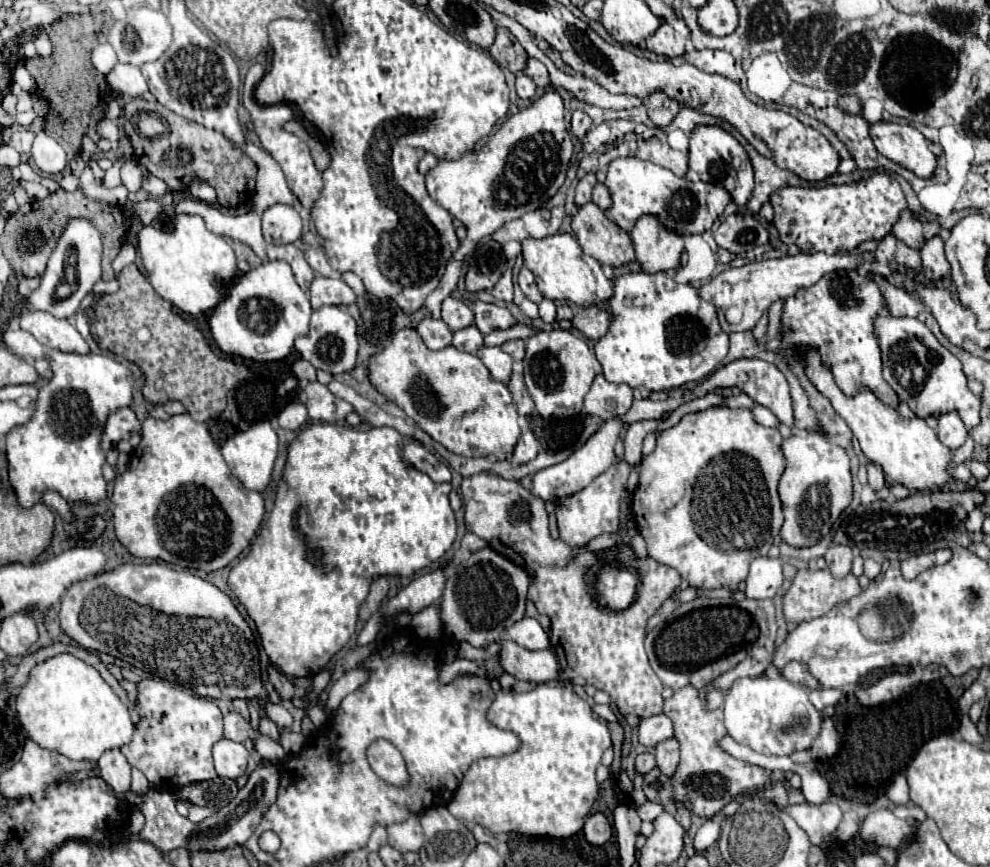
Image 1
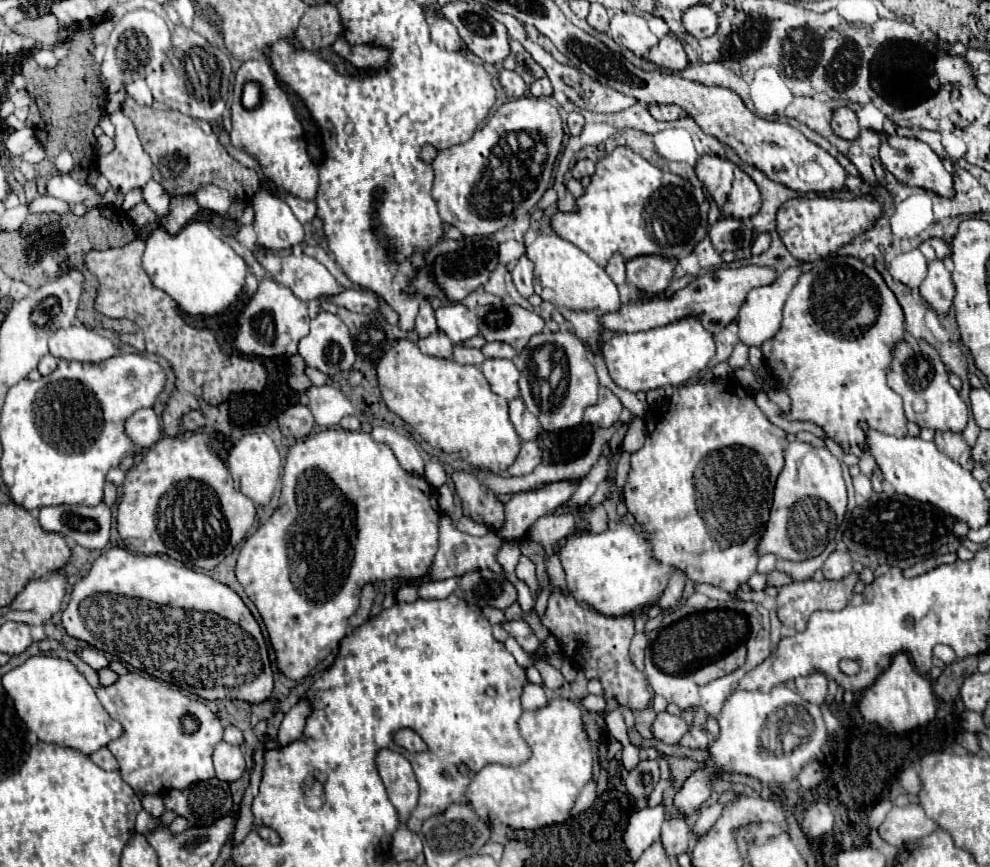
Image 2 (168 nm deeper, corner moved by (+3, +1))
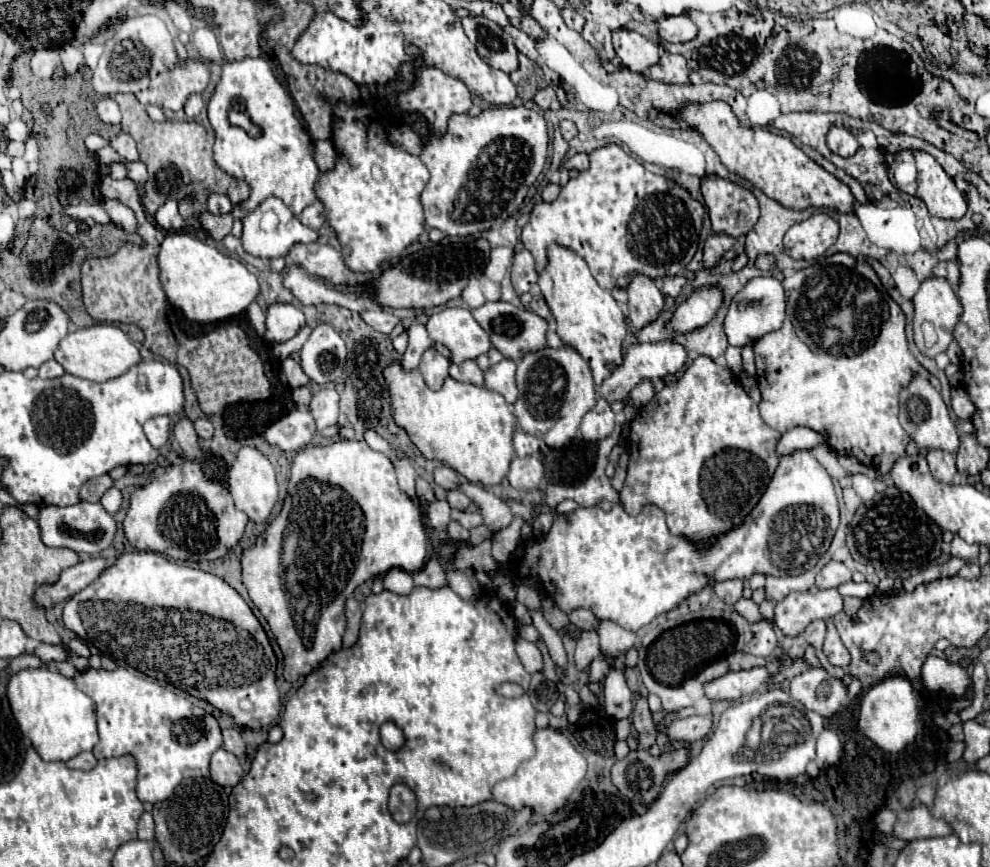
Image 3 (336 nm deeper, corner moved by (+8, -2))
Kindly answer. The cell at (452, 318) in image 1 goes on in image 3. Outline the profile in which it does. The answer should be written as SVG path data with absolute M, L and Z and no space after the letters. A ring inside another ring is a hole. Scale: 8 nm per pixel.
M455 307L431 315L427 331L435 343L443 343L451 349L453 363L459 363L459 359L475 359L491 349L487 333L479 327L469 309Z

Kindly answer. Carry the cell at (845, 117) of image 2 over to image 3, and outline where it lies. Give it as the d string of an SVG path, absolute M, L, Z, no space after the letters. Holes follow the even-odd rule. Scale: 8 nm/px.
M833 125L833 127L829 129L829 133L827 133L827 145L831 147L833 153L843 155L843 157L853 155L853 153L859 149L857 137L855 137L849 129L837 127L837 125Z

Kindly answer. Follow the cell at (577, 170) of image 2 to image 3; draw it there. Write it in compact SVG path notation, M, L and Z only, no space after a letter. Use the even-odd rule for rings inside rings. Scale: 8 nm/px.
M577 153L575 157L567 159L565 167L567 167L569 171L571 171L571 169L577 169L577 171L583 171L583 169L587 169L587 167L589 167L589 157L587 157L587 153Z

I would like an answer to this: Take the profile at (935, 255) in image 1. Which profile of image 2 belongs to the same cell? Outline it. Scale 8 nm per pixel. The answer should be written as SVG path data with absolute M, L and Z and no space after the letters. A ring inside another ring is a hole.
M934 260L928 264L928 276L920 286L920 294L936 310L936 314L948 316L956 288L942 260Z

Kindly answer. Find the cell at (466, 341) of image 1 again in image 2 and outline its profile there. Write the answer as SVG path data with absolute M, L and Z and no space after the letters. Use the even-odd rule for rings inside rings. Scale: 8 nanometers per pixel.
M454 346L454 354L452 360L456 360L458 364L472 364L472 366L480 366L484 362L484 356L480 350L476 348L462 348L462 346Z

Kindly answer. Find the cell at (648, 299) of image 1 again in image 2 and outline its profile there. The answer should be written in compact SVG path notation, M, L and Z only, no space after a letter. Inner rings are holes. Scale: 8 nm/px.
M682 318L662 328L654 328L638 334L618 334L602 346L604 362L610 378L616 386L640 392L664 386L678 386L698 376L716 354L716 344L710 332L706 332L698 318Z

